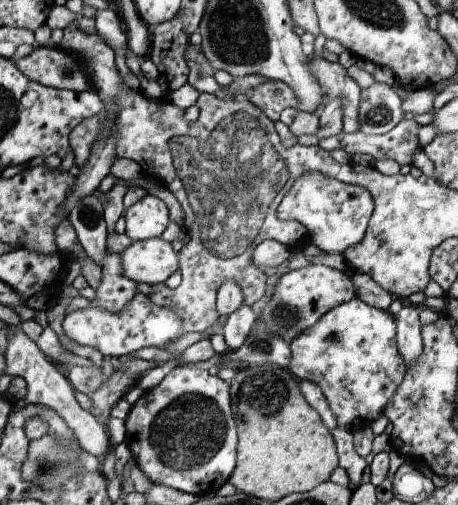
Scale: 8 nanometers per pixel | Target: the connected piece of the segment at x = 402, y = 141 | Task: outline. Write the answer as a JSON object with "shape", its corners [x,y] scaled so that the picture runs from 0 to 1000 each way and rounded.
{"shape":[[[878,236],[852,261],[836,267],[742,265],[742,295],[773,305],[810,305],[817,317],[865,317],[871,327],[904,321],[904,305],[921,291],[913,281],[919,248],[904,236]]]}

